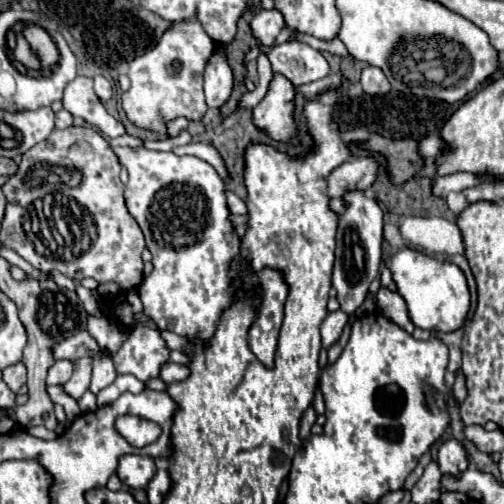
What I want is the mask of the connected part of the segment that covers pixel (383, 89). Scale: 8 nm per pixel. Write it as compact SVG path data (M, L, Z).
M364 67L362 69L362 77L360 77L360 85L368 95L384 95L390 91L390 83L384 77L384 73L376 67Z

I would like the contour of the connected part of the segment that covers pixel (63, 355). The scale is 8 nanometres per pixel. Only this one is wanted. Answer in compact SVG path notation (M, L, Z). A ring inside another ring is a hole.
M80 331L80 333L56 343L56 345L52 345L54 359L76 361L76 359L84 357L84 353L88 353L88 355L96 355L98 353L98 343L88 335L88 331Z

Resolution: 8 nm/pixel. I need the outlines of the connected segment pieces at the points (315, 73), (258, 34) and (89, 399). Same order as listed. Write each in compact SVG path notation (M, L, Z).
M286 41L278 45L268 55L268 59L272 63L272 69L288 77L294 85L318 81L330 71L328 61L322 57L320 51L298 41Z
M270 9L270 11L260 11L252 23L252 35L256 37L258 43L262 45L272 45L274 39L278 37L278 33L284 29L284 17L276 11L276 9Z
M89 390L77 401L78 405L83 413L88 411L95 411L97 407L96 395Z

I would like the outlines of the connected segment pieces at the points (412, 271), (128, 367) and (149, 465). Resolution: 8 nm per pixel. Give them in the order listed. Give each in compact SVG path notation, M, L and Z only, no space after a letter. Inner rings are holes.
M402 249L390 261L390 271L398 293L404 297L410 319L416 327L450 333L462 329L470 311L470 289L462 269L454 263L438 261L416 249Z
M138 325L130 331L122 347L112 355L118 375L130 373L140 381L148 381L160 375L160 365L170 359L170 349L160 337L156 327Z
M124 455L118 465L120 481L132 489L146 489L148 481L152 481L154 473L156 473L156 465L150 457Z

